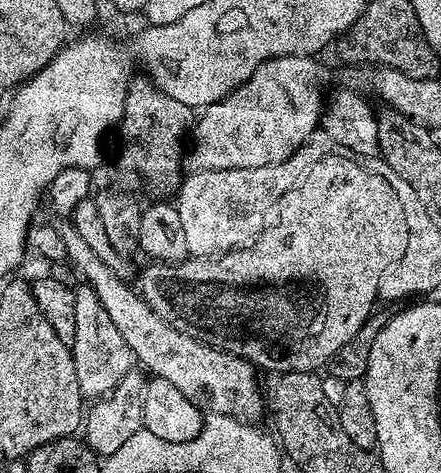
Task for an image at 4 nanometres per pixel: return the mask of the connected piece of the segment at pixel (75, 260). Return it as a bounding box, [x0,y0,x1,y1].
[59,223,265,422]

